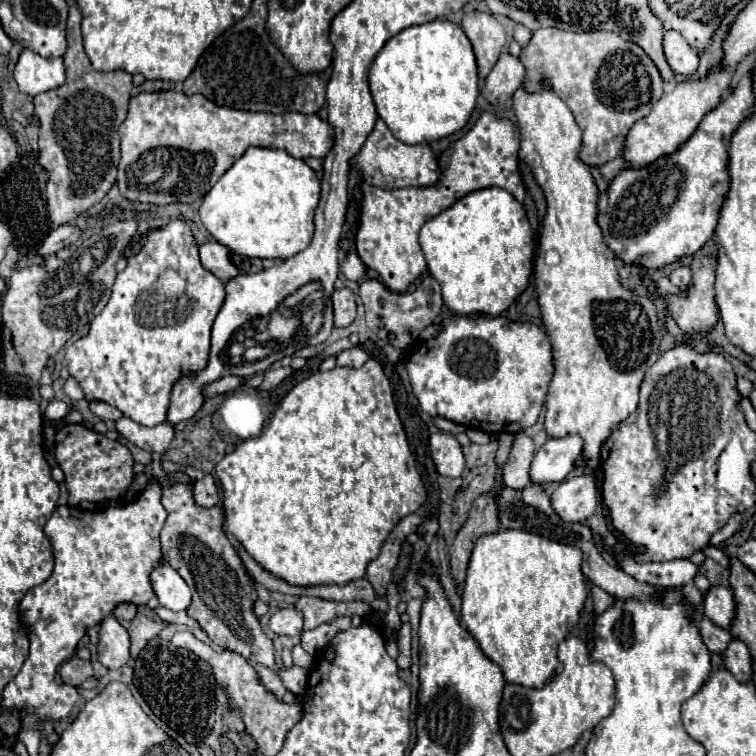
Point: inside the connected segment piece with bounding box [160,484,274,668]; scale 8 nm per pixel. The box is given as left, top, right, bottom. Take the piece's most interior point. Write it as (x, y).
(193, 543)

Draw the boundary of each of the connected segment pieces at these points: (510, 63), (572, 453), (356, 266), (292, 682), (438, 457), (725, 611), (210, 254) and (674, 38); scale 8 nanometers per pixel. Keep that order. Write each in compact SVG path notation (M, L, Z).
M502 52L498 62L494 64L492 72L486 76L482 96L490 104L504 104L512 98L512 94L518 90L518 86L524 82L526 70L518 58L514 58L508 52Z
M566 436L566 438L548 438L548 442L536 452L532 466L530 466L530 478L538 484L548 482L560 482L568 472L576 468L576 458L582 450L582 438L580 436Z
M350 252L346 256L346 260L342 262L342 266L340 266L340 272L344 274L346 280L356 280L358 282L358 280L364 278L366 266L364 266L364 262L360 260L360 256L356 252Z
M296 666L284 668L284 670L280 670L280 676L282 676L284 686L292 694L304 694L306 684L308 684L308 670L306 668L296 668Z
M436 432L430 436L430 454L436 470L442 476L458 478L464 470L464 454L458 440L448 432Z
M714 586L706 596L704 596L704 616L712 620L716 626L728 630L734 616L736 616L736 602L734 594L728 588Z
M208 240L206 244L202 244L200 260L202 260L202 266L210 270L214 276L218 276L222 282L228 282L240 274L230 260L230 250L218 242Z
M676 30L664 32L664 54L670 68L678 74L692 76L698 68L698 52Z

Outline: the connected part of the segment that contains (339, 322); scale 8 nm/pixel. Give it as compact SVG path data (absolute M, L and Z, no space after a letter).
M342 288L332 294L332 304L334 304L334 326L336 328L350 326L356 318L356 296L348 288Z

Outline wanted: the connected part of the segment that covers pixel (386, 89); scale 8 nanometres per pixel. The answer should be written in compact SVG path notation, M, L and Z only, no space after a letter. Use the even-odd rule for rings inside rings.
M450 20L404 28L376 54L370 66L370 92L378 116L400 142L422 144L450 136L468 124L480 94L472 44Z

